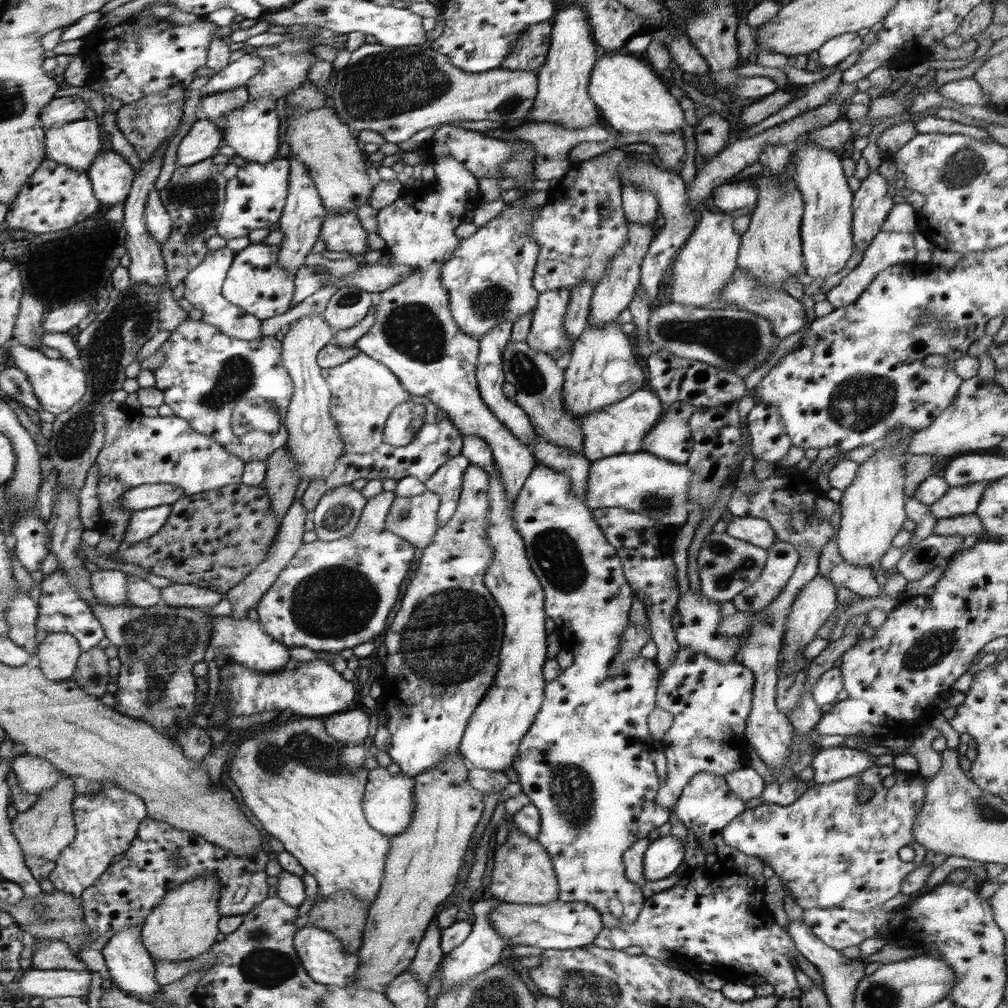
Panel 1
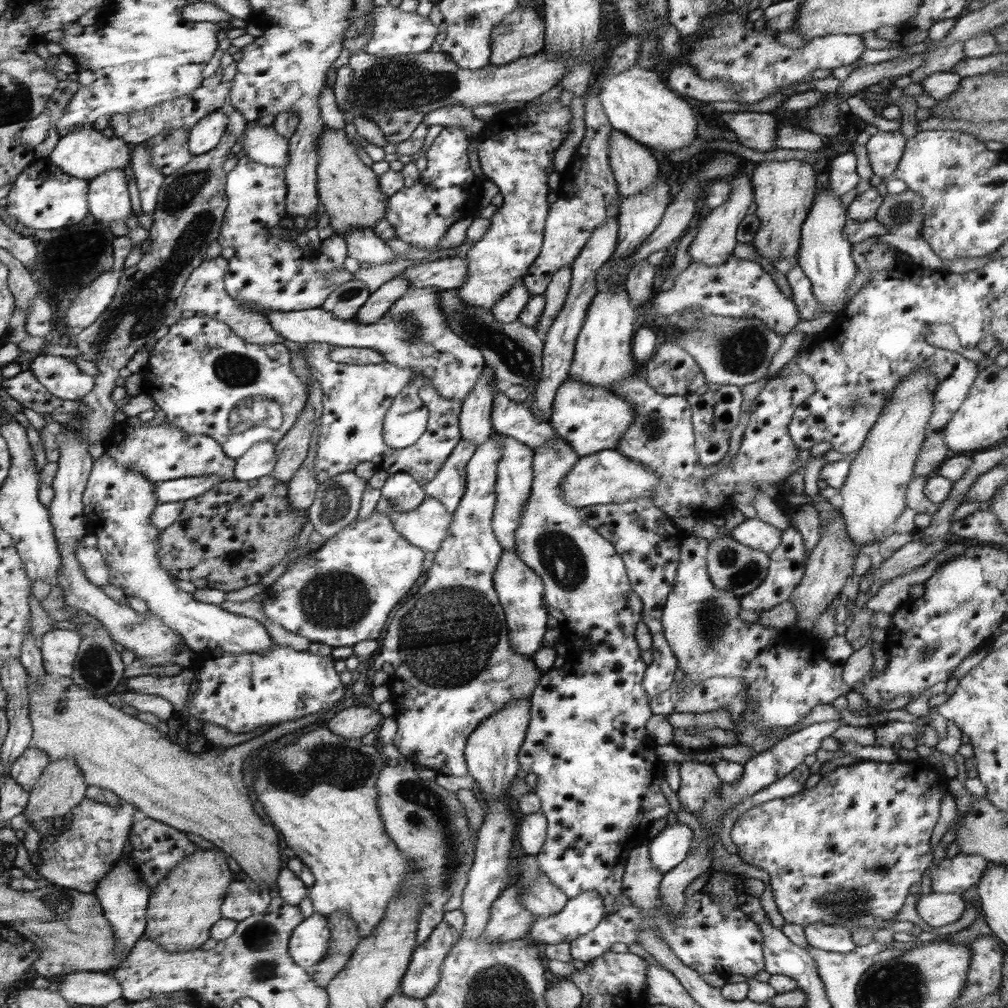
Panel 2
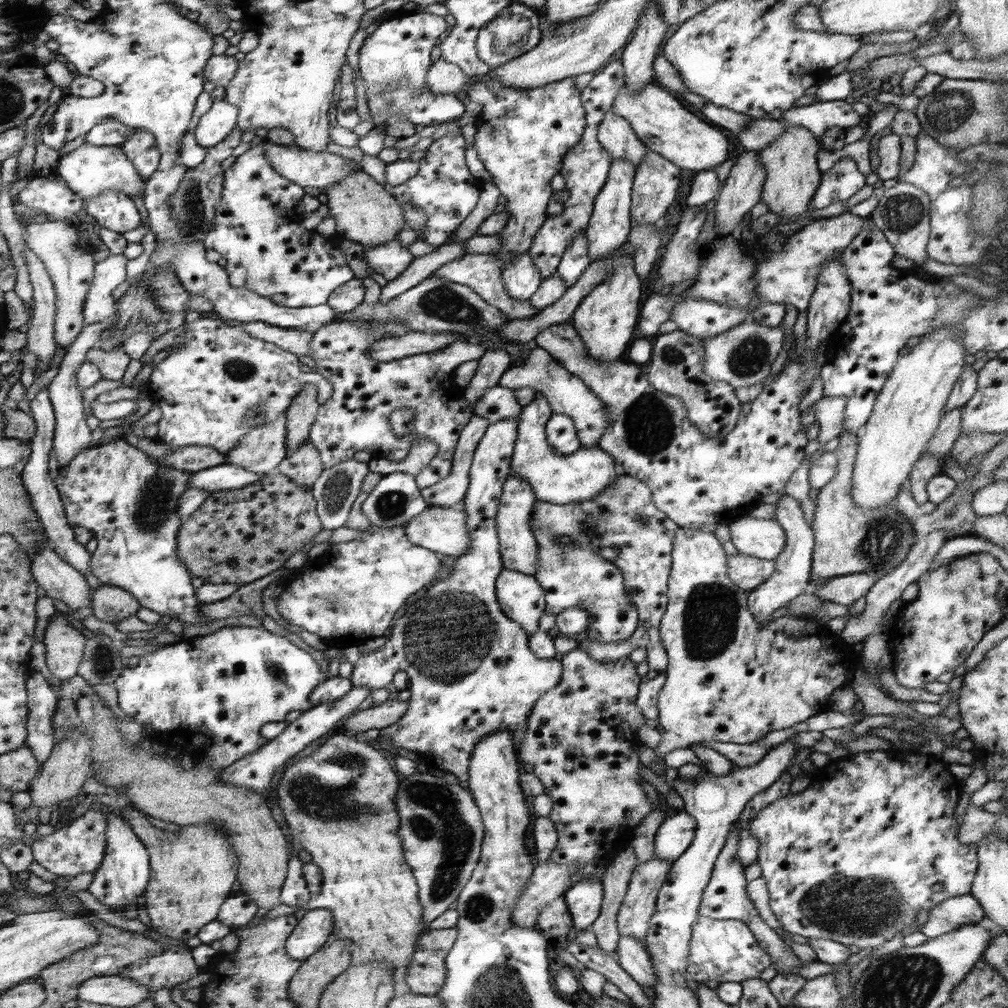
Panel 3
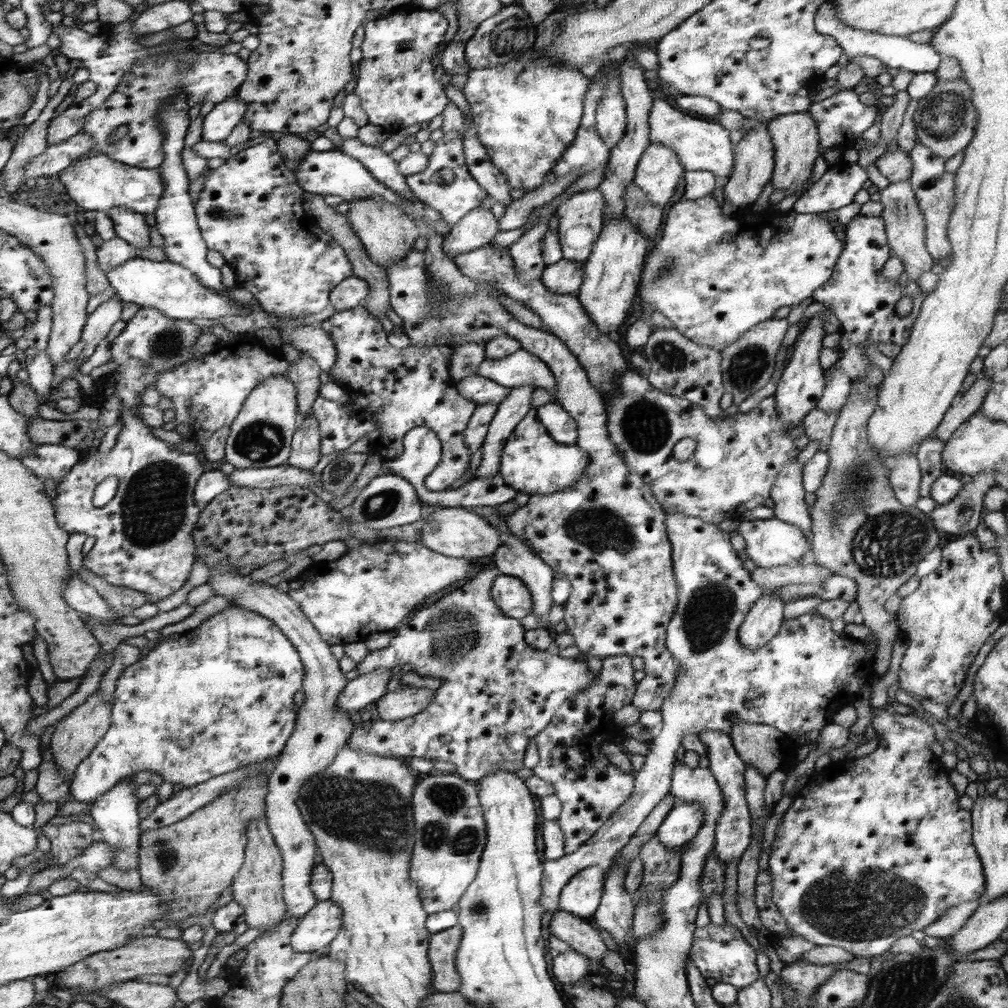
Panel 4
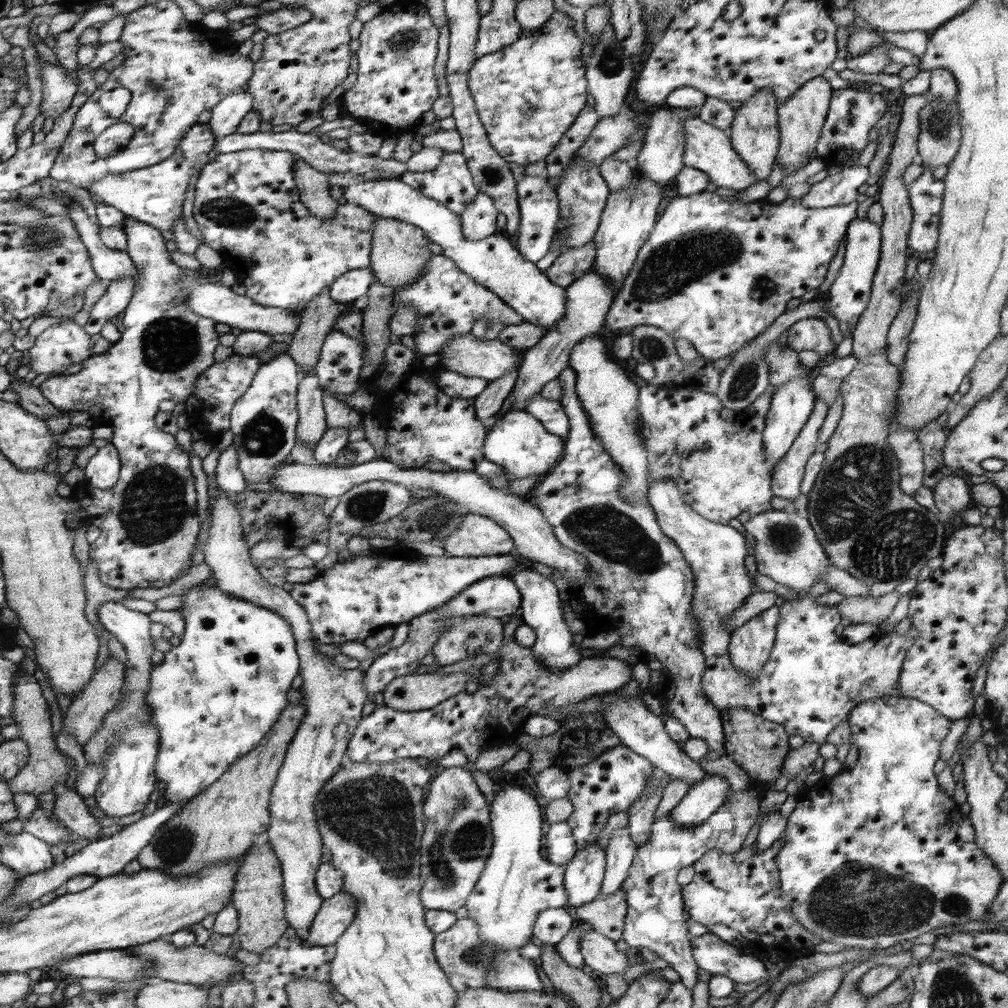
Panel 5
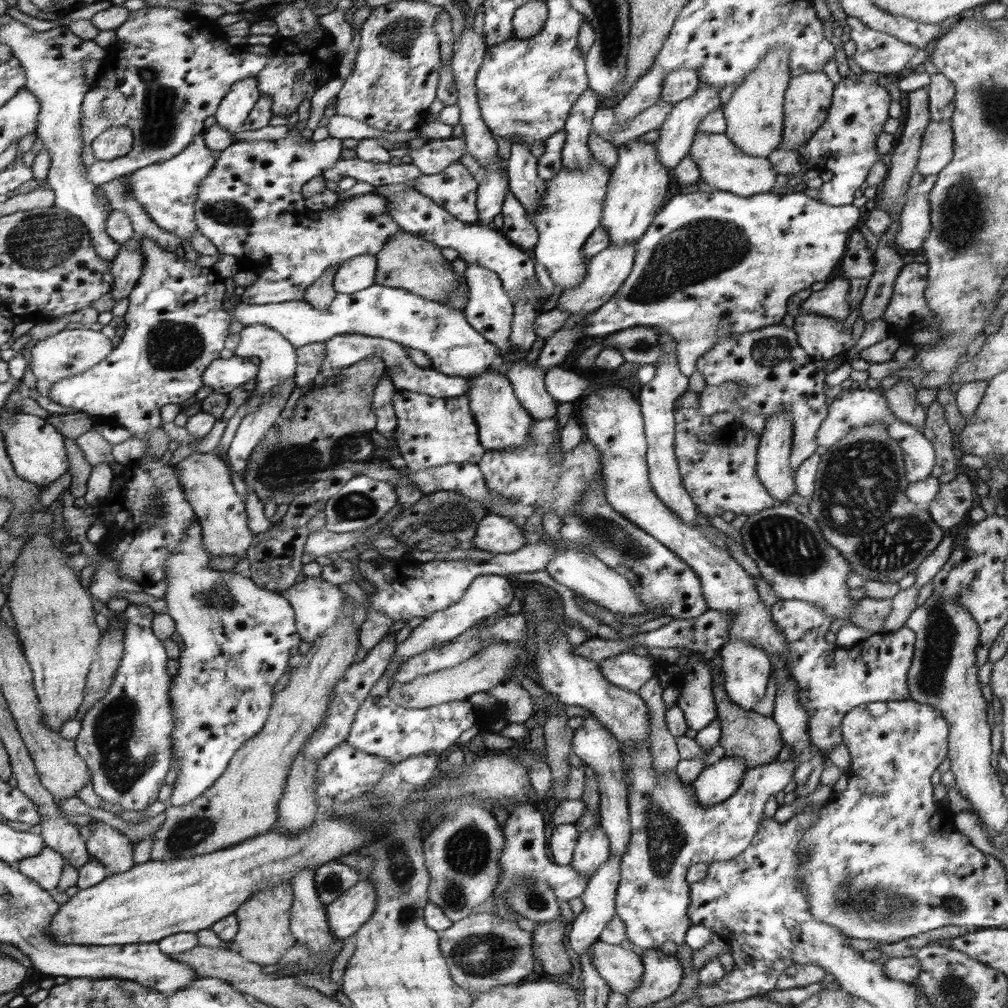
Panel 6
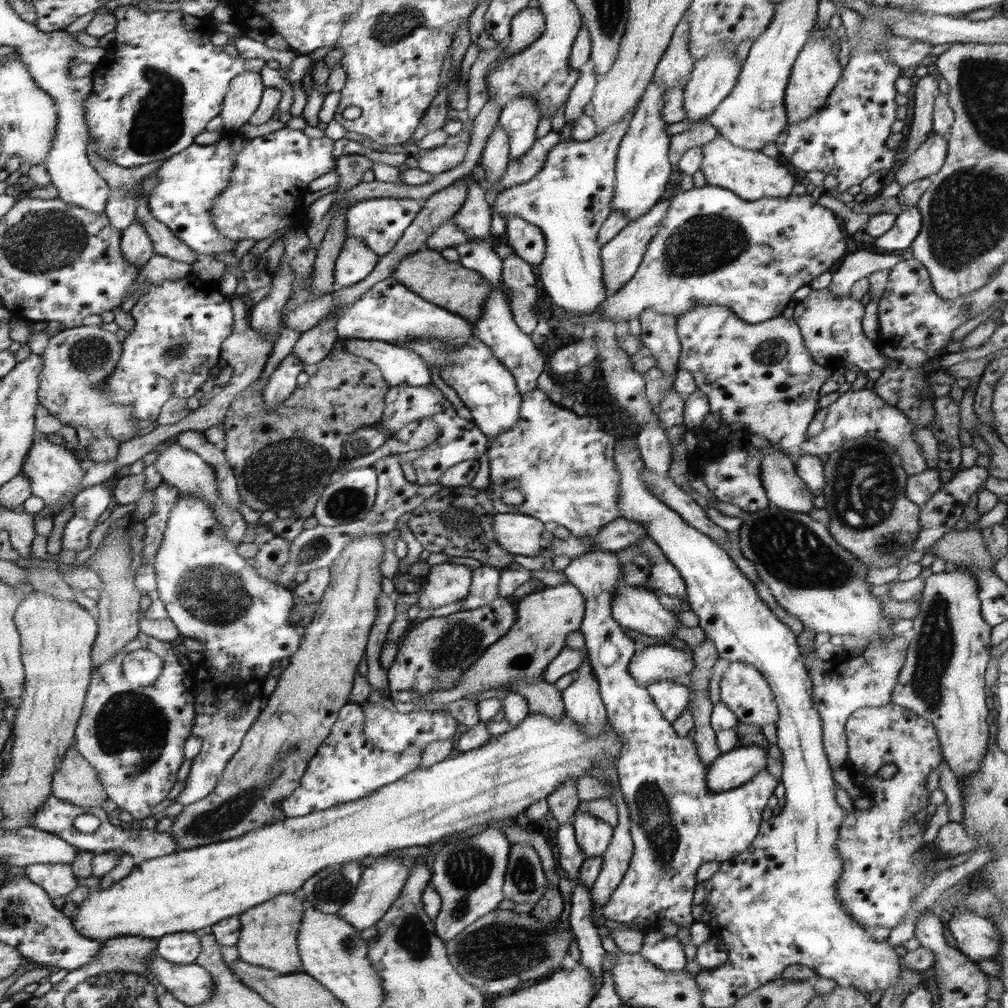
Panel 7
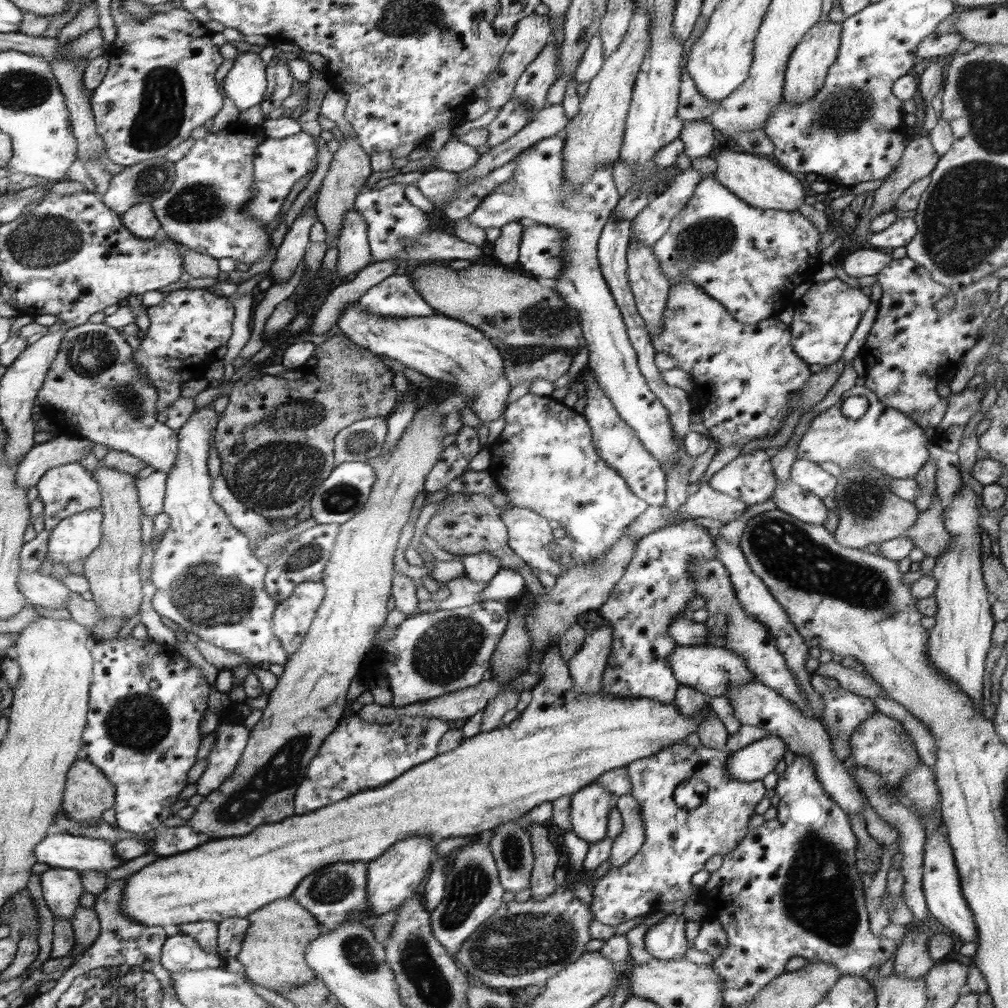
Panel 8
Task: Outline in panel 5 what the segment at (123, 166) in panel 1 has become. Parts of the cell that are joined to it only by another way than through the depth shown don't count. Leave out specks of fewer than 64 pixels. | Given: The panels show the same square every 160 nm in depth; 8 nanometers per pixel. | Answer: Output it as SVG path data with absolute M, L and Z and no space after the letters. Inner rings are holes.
M128 217L128 219L122 222L124 226L124 234L127 238L127 248L125 252L132 259L132 263L136 265L139 280L136 282L136 289L128 307L126 308L125 318L122 320L122 330L120 340L112 343L112 346L103 353L99 353L98 356L92 356L90 359L85 360L82 363L82 369L76 374L69 375L52 375L48 379L44 380L40 384L40 392L48 399L48 402L55 406L57 409L66 411L80 411L89 412L95 420L100 423L104 423L112 427L113 435L110 438L110 442L117 448L118 454L121 458L121 472L120 479L112 488L108 490L102 490L92 486L89 482L79 482L73 489L72 499L76 499L81 507L87 512L82 514L80 523L87 531L89 526L96 526L101 530L98 539L90 544L89 555L95 560L94 565L98 565L99 577L104 584L111 586L112 588L131 590L132 588L162 588L163 586L172 584L176 578L182 576L182 568L184 568L184 560L188 560L192 548L194 548L194 542L196 542L196 536L198 536L198 528L200 528L200 522L196 518L196 490L194 490L194 476L190 472L190 460L188 460L188 454L180 450L180 446L176 444L174 435L167 433L165 429L162 429L156 421L156 416L160 411L160 404L165 401L174 401L175 403L185 402L186 398L192 394L192 386L195 386L195 382L199 376L214 365L214 350L219 344L219 333L215 330L217 322L210 320L210 318L204 318L200 314L194 314L187 305L187 292L181 287L181 278L183 278L183 272L185 268L174 264L171 253L166 249L165 243L167 242L162 237L161 231L158 231L152 226L148 226L138 220Z

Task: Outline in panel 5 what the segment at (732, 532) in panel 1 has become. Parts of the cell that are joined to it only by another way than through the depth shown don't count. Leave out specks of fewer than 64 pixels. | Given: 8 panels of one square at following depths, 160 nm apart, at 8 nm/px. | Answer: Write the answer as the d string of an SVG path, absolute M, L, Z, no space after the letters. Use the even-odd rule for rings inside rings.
M791 507L784 510L770 508L757 515L751 515L743 526L745 534L750 539L751 553L754 555L757 571L794 592L804 593L814 586L814 583L818 584L823 570L831 565L831 560L820 544L811 522L798 516Z

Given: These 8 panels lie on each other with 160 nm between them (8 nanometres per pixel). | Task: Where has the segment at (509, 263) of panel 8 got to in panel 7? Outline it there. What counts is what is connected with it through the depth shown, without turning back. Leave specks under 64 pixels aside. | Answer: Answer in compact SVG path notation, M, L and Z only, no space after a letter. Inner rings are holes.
M512 251L512 254L503 260L501 272L503 284L510 296L509 306L514 322L529 335L538 324L535 269Z

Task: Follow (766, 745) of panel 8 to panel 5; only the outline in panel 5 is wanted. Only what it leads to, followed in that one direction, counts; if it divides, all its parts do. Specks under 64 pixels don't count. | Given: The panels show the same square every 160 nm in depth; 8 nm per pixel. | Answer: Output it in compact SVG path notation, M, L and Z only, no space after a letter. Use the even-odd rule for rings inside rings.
M706 775L699 783L692 786L670 812L673 820L681 827L702 825L724 805L726 795L731 790L729 782L723 776Z

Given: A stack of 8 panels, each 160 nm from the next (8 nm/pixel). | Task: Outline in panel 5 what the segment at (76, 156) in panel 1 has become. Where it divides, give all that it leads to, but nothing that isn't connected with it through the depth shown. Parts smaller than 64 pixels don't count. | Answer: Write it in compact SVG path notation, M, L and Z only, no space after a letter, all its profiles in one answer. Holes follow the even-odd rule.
M195 124L179 143L177 152L169 159L155 164L153 167L139 168L138 171L108 175L90 185L88 190L94 204L103 203L116 208L132 219L138 220L158 231L174 229L182 216L186 189L190 178L194 176L197 166L204 167L208 163L208 152L214 148L216 137L208 124Z

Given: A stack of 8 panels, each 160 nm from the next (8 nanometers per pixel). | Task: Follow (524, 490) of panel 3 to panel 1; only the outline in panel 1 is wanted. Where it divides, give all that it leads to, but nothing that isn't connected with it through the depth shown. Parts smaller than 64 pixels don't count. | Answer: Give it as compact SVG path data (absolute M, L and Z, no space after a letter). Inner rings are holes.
M438 155L430 158L436 177L433 182L422 183L418 188L408 188L390 206L377 212L377 234L386 244L386 252L390 253L390 265L413 266L413 273L379 293L375 302L376 323L362 338L356 341L355 347L374 360L386 365L403 384L404 390L412 396L426 397L431 403L437 404L458 428L462 436L479 436L490 445L492 459L499 470L501 483L505 488L507 500L515 500L534 467L535 456L530 449L502 421L498 420L487 408L478 390L476 365L479 357L479 340L472 338L454 322L446 287L441 281L441 268L446 259L458 249L460 238L454 234L456 227L463 224L468 211L474 211L483 202L479 192L479 183L452 155ZM404 401L391 410L382 431L383 441L392 446L408 446L425 423L426 409L422 404Z

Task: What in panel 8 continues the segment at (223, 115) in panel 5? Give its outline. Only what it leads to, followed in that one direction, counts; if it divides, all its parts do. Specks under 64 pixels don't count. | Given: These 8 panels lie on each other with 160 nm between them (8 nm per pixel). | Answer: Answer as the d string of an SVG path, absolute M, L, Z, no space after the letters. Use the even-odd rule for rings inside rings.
M239 53L224 78L223 88L240 112L261 104L268 94L268 66L258 53Z

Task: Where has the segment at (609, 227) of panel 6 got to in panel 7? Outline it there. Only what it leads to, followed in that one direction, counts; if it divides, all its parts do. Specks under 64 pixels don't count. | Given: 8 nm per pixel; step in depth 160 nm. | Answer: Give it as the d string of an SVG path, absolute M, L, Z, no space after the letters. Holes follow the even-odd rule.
M650 81L639 98L639 103L631 116L629 127L620 141L615 164L614 196L610 208L622 212L628 224L646 216L666 192L670 180L672 163L669 161L669 124L662 116L663 96L667 88L658 81Z

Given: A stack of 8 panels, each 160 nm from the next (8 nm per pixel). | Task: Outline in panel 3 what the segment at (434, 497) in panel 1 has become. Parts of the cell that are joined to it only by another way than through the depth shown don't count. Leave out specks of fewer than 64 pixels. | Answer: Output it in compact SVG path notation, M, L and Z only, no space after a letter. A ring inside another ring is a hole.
M429 505L404 528L410 542L441 556L460 556L471 543L467 514L456 507Z

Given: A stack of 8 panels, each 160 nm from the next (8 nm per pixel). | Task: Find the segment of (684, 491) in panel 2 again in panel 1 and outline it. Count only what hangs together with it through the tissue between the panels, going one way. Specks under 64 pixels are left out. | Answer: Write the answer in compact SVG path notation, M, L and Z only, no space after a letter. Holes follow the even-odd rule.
M756 402L754 407L747 415L747 430L750 435L750 452L754 457L754 461L764 460L769 464L775 464L778 467L778 463L786 454L790 448L792 448L792 439L786 434L782 419L778 414L775 406L768 403ZM688 403L664 406L657 423L643 438L642 451L674 464L685 464L694 444L689 427L694 412L695 406Z

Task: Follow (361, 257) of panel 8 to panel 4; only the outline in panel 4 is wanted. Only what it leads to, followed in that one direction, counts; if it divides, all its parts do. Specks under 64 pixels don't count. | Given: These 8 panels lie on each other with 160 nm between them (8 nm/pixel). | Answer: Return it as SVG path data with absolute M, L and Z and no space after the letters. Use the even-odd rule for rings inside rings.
M353 274L330 291L330 306L334 307L336 312L352 310L360 305L369 292L369 284Z

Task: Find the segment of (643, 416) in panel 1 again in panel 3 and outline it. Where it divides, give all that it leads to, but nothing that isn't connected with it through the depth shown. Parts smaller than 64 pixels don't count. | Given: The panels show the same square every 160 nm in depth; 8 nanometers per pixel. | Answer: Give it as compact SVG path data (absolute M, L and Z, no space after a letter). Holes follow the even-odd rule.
M533 346L525 357L515 365L510 365L498 381L498 385L510 388L511 391L519 388L533 388L541 392L551 406L553 413L562 413L570 416L577 428L582 448L597 446L607 425L607 416L602 401L592 394L583 380L570 374L560 363L557 363L549 352L543 348Z

